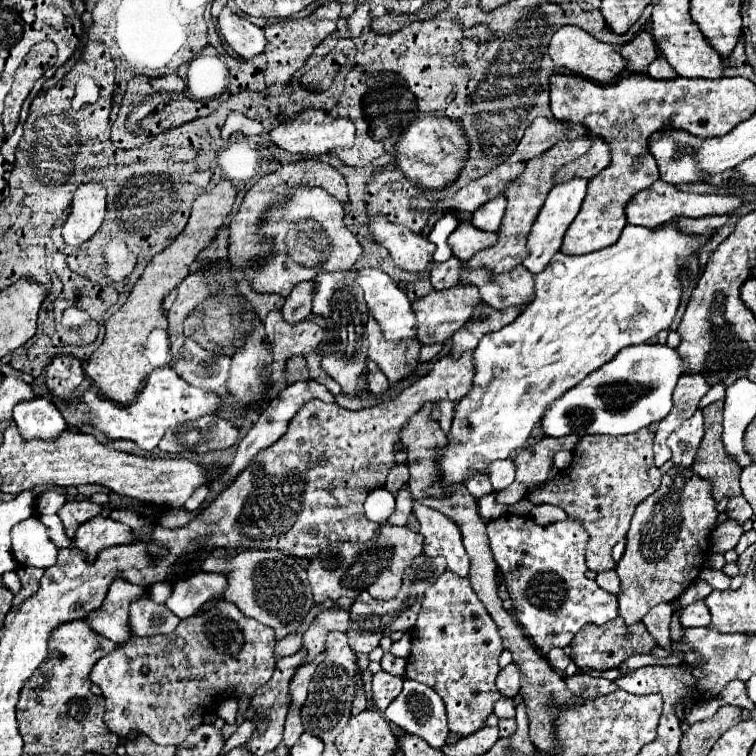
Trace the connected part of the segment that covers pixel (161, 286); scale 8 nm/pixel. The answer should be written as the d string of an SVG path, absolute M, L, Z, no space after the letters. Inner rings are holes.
M221 180L211 192L197 196L185 230L171 242L171 246L167 246L163 252L153 256L143 276L133 286L127 302L105 322L103 344L91 354L85 366L85 374L93 380L93 384L101 390L105 398L115 400L119 404L133 402L137 398L139 384L153 370L167 366L171 362L163 300L189 276L189 268L193 260L213 240L225 216L231 212L235 194L237 194L235 186L229 180Z

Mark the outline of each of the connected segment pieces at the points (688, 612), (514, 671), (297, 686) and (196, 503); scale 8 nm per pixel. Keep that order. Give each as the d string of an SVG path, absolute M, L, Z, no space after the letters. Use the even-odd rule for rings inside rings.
M697 600L689 606L683 608L681 616L679 616L679 622L683 628L693 628L693 626L709 626L711 622L711 616L709 616L709 610L705 606L705 600Z
M509 664L499 672L497 688L503 696L509 696L509 698L513 698L519 692L519 668L517 668L517 664Z
M323 656L315 658L313 662L301 666L301 668L295 672L295 676L293 676L291 684L289 684L289 696L291 696L289 708L301 708L301 706L303 706L303 702L305 702L305 698L307 698L307 684L309 684L309 680L311 680L311 676L313 676L313 672L315 672L315 668L317 668L317 664L319 664L321 660L323 660Z
M201 485L193 494L187 502L185 502L185 508L187 510L195 510L195 508L199 508L201 506L201 502L205 500L205 496L207 496L207 485Z

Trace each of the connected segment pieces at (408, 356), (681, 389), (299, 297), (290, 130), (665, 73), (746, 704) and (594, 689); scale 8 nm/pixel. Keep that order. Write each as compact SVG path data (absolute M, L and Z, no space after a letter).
M371 316L367 320L367 334L369 334L369 360L377 362L383 374L389 378L391 384L407 378L411 370L419 364L419 340L399 340L391 342L383 336L377 320Z
M681 376L675 390L673 390L673 408L671 412L657 424L657 432L655 432L655 444L653 444L653 452L655 452L655 464L663 466L669 458L671 452L665 444L667 436L677 428L677 424L689 416L693 416L693 412L699 408L699 400L703 398L703 394L709 390L709 384L705 384L705 378L701 376Z
M301 282L297 288L293 288L291 296L285 300L285 306L281 308L281 314L289 322L301 322L311 314L311 302L315 296L315 284L313 282Z
M303 110L293 122L281 124L275 130L271 130L271 140L291 152L291 154L311 154L311 156L319 156L319 154L327 154L335 148L351 148L355 142L355 124L347 118L331 118L327 112L323 110Z
M657 56L657 58L649 64L647 74L653 76L653 78L663 78L663 80L667 80L669 76L677 76L677 74L673 74L671 66L663 56Z
M741 680L729 682L729 684L717 694L717 702L719 702L719 706L731 704L731 706L747 708L747 710L753 710L753 708L755 708L753 702L745 696L745 682L741 682Z
M577 672L575 676L565 678L565 684L575 696L599 696L599 694L609 694L609 692L617 690L617 686L613 682L585 674L585 672Z

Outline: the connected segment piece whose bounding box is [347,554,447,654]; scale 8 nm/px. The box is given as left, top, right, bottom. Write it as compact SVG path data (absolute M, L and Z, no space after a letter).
M421 554L413 560L413 564L405 570L403 574L403 584L399 588L399 594L393 598L393 600L375 600L369 596L369 592L361 592L357 596L357 600L353 602L353 606L349 608L349 614L351 614L351 620L349 620L349 630L347 630L347 638L349 638L349 646L353 652L361 652L361 654L369 654L383 636L389 636L391 632L395 630L411 630L415 620L417 620L417 614L419 614L419 608L421 608L421 600L423 600L423 594L425 590L429 588L429 584L433 584L437 580L437 576L441 576L441 572L447 570L447 564L443 560L443 556L437 556L437 558L431 558L427 554Z

